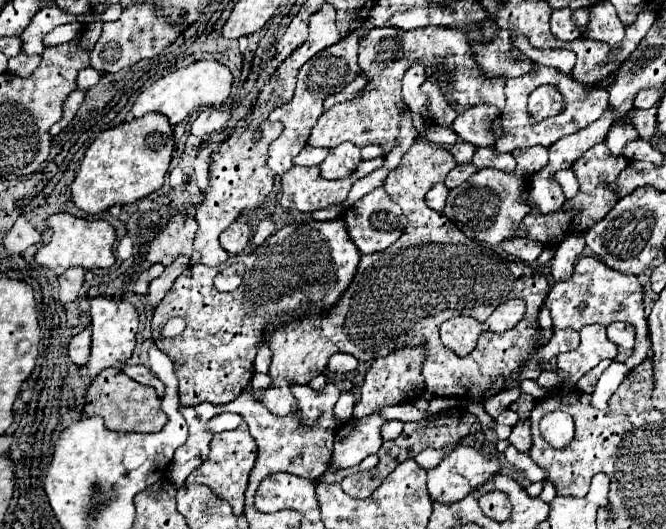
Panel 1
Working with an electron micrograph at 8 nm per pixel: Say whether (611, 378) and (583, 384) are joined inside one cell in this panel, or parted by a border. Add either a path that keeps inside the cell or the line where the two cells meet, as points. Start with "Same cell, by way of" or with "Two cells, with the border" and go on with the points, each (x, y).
Two cells, with the border (590, 395), (595, 391), (595, 386), (597, 385), (597, 382), (599, 381), (601, 374), (603, 374), (603, 372), (612, 364), (612, 361)

